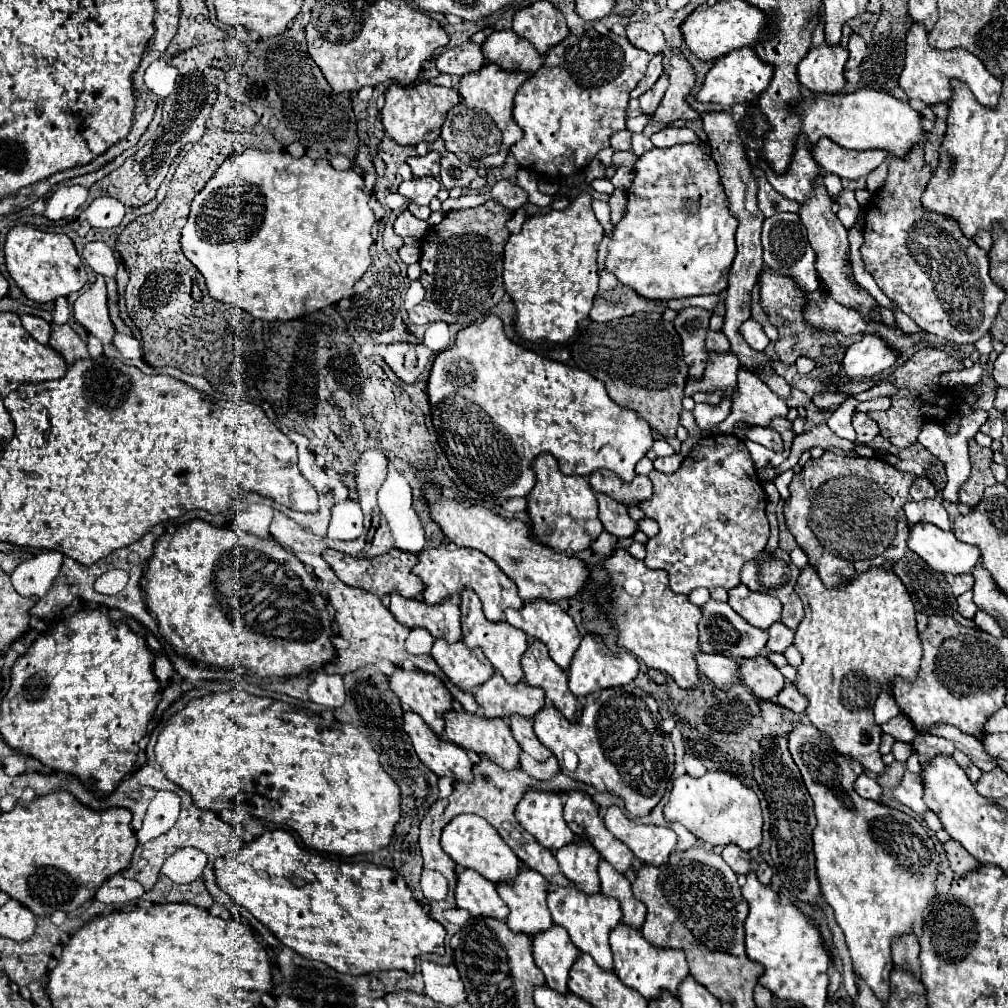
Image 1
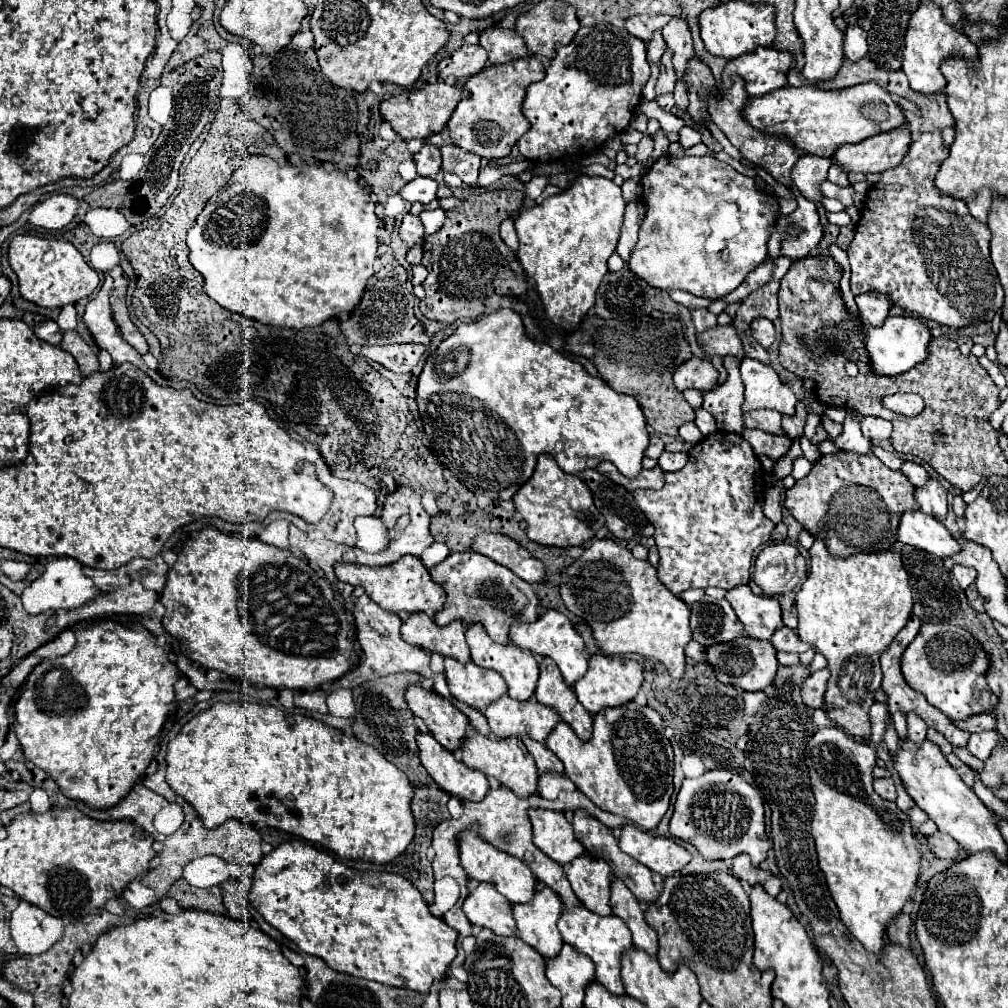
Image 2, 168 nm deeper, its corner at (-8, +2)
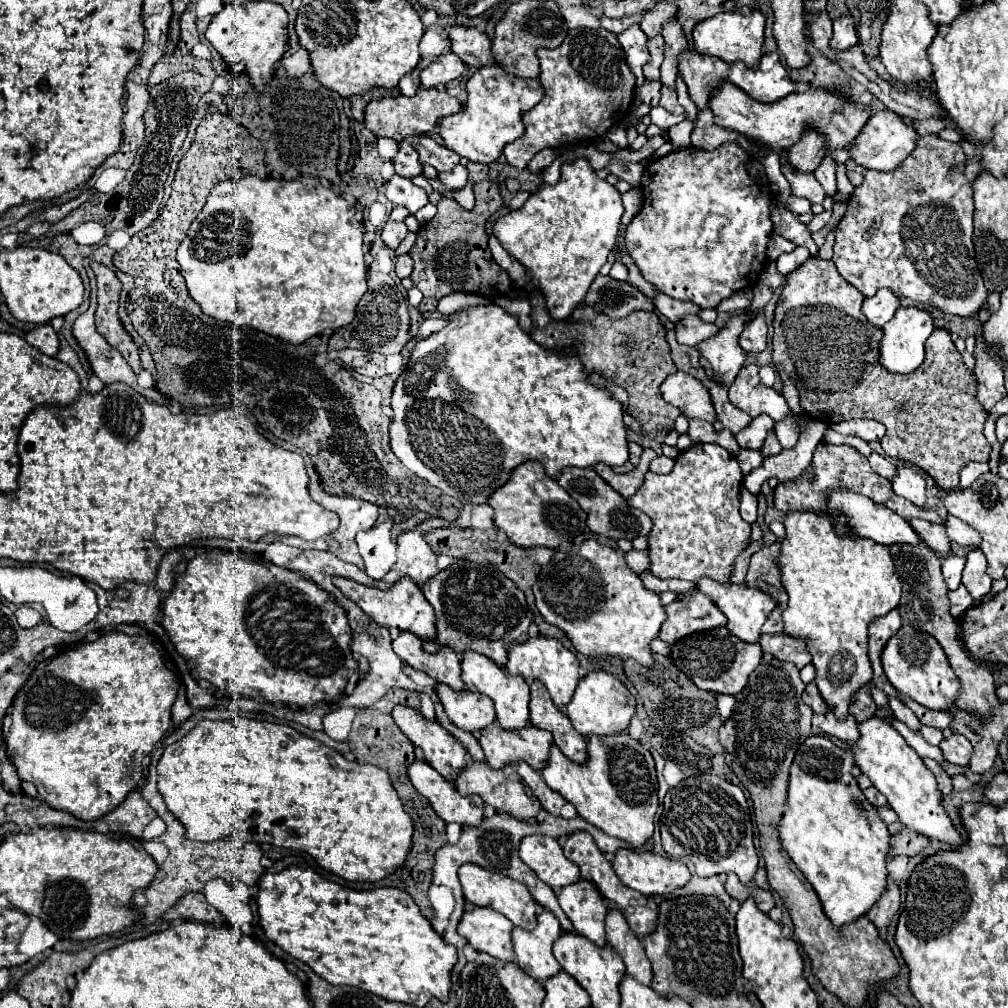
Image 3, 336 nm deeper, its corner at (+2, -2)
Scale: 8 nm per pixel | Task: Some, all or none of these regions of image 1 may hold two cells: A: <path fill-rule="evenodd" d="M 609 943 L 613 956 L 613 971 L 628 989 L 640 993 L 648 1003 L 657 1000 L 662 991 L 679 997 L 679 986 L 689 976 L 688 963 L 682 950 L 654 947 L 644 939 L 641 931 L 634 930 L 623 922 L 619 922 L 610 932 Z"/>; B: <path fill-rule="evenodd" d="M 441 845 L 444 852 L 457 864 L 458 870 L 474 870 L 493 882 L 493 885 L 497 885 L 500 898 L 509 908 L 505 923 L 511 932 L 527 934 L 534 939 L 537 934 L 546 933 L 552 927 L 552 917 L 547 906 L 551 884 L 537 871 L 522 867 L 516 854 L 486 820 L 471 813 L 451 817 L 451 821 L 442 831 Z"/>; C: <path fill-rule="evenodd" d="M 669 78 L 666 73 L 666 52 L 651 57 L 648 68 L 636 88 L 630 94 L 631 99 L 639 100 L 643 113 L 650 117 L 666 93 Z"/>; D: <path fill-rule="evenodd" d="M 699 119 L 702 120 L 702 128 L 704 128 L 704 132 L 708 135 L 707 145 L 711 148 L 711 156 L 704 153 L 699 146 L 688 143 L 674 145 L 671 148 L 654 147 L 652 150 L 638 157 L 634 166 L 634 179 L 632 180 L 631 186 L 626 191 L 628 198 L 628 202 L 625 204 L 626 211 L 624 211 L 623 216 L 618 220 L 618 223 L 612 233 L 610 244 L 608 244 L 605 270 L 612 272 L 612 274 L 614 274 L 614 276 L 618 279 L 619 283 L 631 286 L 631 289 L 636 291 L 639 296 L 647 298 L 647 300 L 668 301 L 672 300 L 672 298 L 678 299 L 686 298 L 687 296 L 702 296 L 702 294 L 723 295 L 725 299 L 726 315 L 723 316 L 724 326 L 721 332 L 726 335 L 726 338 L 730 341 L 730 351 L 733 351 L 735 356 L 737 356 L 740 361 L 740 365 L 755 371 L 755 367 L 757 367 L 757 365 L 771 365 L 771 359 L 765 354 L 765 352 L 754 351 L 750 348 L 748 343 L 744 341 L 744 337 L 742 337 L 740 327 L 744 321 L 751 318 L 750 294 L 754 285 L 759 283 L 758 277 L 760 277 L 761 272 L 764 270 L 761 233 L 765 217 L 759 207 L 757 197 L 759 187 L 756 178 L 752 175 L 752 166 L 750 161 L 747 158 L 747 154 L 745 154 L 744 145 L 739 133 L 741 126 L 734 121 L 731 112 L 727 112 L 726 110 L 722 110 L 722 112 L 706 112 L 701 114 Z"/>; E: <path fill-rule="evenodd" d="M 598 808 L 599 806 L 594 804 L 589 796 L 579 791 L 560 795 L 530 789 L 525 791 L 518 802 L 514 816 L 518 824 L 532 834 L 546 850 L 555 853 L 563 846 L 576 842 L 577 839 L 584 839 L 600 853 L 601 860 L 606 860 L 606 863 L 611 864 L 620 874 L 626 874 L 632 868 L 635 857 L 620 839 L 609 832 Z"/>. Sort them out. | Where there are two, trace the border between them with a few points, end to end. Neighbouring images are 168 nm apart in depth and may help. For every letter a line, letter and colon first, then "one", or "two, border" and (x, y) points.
A: one
B: two, border (522, 867), (510, 882), (497, 885)
C: two, border (665, 72), (651, 85), (636, 98)
D: two, border (710, 157), (716, 164), (730, 213), (738, 223), (734, 234), (736, 252), (723, 294)
E: two, border (564, 795), (562, 818), (576, 839)

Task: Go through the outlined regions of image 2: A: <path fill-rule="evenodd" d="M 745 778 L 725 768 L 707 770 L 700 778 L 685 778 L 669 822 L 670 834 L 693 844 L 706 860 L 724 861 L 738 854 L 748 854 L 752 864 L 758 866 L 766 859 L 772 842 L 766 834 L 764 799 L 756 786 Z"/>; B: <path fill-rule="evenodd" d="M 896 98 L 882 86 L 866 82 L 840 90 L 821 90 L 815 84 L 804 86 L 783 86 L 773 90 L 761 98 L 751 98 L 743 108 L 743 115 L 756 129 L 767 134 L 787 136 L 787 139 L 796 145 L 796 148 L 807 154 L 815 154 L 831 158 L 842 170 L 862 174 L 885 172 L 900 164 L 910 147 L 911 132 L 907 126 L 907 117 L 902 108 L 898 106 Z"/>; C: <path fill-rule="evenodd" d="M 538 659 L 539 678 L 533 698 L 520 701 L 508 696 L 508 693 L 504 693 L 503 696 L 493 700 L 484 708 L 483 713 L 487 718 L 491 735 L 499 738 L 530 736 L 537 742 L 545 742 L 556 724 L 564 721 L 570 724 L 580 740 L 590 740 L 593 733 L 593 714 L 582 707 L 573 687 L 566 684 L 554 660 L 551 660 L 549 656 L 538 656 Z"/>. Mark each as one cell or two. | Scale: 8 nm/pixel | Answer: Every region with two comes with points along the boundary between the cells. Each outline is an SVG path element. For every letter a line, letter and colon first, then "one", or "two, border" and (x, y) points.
A: one
B: two, border (906, 125), (902, 124), (890, 131), (881, 131), (861, 141), (844, 143), (831, 157)
C: two, border (533, 698), (540, 703), (549, 705), (561, 720)

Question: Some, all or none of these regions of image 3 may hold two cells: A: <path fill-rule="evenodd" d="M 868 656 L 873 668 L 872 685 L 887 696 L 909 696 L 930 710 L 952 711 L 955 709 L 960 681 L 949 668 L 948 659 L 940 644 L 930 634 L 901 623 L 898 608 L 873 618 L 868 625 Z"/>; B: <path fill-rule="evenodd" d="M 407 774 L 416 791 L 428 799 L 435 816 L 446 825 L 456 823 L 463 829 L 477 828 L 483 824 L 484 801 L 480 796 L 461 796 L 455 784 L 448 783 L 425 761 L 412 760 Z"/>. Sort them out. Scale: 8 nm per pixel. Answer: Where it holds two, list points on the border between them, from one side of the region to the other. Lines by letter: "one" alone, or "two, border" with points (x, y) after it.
A: two, border (902, 623), (883, 644), (879, 655), (881, 668), (887, 681), (902, 695)
B: one

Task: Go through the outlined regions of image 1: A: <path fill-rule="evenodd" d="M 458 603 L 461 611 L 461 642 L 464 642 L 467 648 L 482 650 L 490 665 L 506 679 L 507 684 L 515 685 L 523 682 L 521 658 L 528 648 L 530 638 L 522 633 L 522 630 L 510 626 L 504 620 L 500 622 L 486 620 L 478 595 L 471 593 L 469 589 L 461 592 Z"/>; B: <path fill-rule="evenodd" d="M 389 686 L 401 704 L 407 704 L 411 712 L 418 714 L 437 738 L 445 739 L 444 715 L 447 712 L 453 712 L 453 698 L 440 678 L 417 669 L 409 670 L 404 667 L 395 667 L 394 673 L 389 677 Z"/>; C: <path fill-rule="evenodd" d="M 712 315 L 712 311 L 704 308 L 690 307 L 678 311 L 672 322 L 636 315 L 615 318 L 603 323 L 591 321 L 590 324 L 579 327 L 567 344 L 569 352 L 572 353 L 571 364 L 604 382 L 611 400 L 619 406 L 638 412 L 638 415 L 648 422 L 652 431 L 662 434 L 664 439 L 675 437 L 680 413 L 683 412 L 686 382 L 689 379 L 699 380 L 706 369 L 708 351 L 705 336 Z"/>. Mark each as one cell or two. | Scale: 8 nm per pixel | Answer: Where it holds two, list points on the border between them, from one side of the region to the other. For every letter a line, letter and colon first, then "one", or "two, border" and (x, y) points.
A: one
B: one
C: two, border (673, 321), (673, 326), (680, 338), (681, 358), (687, 368), (686, 374), (688, 379)

